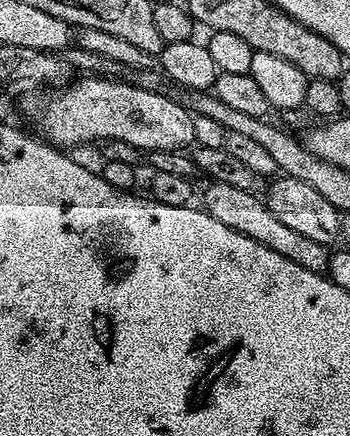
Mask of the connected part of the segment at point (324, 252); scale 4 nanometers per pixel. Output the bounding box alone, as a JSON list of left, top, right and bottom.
[199,182,330,272]

